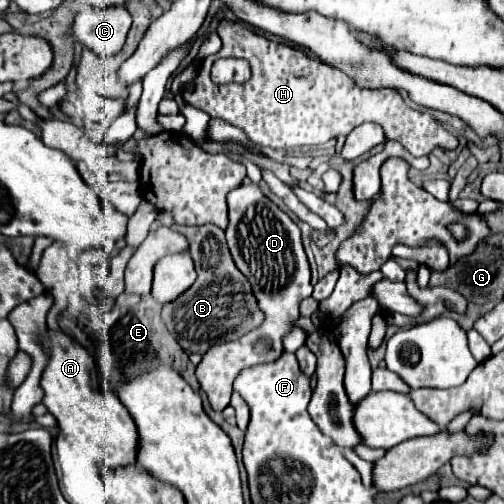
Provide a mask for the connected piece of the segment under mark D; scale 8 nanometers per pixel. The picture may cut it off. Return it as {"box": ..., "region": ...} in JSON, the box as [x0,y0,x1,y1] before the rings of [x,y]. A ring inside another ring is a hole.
{"box":[197,183,313,411],"region":[[[247,183],[233,189],[227,195],[227,207],[227,245],[235,265],[249,279],[261,311],[265,311],[265,323],[257,331],[251,331],[233,343],[211,347],[197,365],[197,381],[207,393],[207,399],[215,411],[223,411],[229,405],[233,381],[243,369],[271,363],[283,353],[281,337],[293,329],[291,323],[299,317],[299,303],[313,293],[301,229],[285,211],[281,211],[271,199],[263,195],[259,183]]]}

